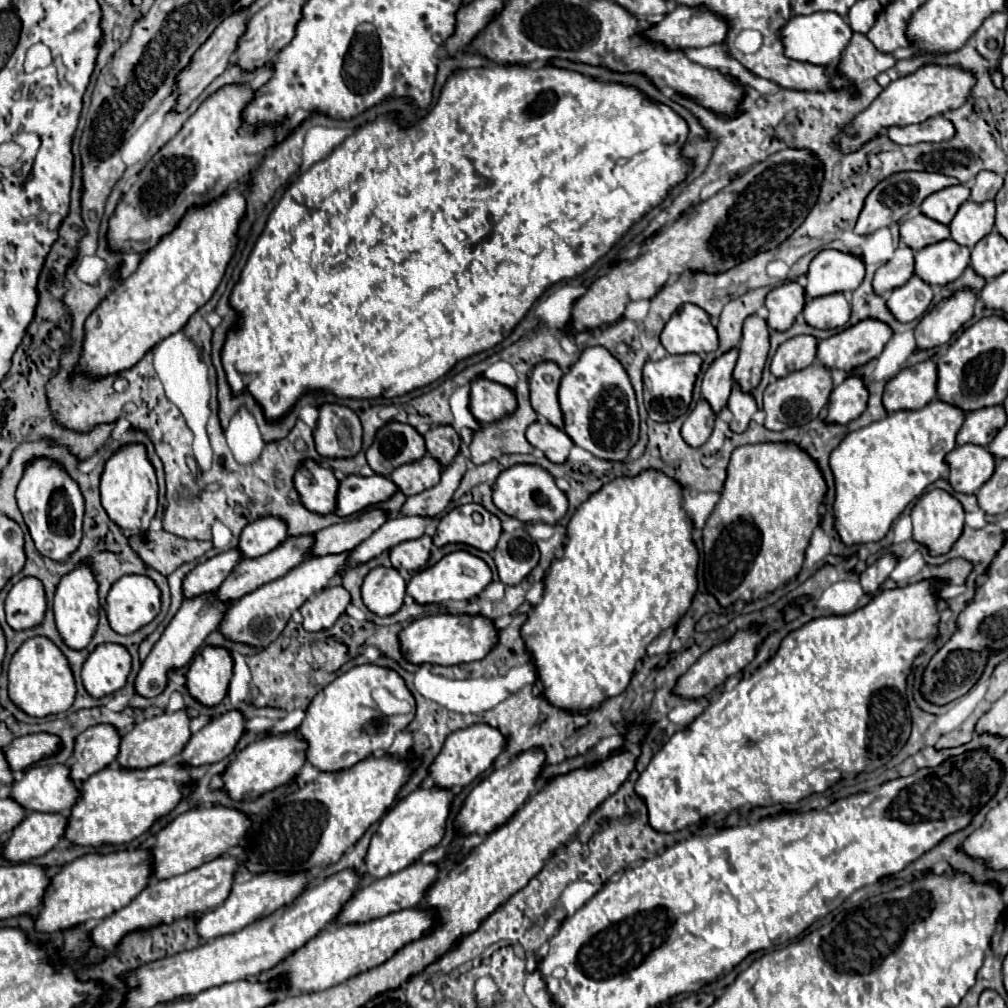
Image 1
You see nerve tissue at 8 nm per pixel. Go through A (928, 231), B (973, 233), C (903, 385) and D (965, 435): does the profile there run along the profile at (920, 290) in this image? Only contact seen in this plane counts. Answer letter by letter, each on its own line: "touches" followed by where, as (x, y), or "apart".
A: apart
B: apart
C: apart
D: apart

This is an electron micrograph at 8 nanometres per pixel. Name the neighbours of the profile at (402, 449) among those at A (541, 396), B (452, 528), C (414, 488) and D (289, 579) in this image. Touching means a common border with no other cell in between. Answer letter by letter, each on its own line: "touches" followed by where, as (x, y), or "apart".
A: apart
B: apart
C: touches (406, 463)
D: apart

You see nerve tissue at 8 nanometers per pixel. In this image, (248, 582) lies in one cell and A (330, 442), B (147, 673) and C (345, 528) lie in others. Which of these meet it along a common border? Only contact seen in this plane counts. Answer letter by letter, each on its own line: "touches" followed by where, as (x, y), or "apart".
A: apart
B: touches (219, 599)
C: touches (311, 545)

